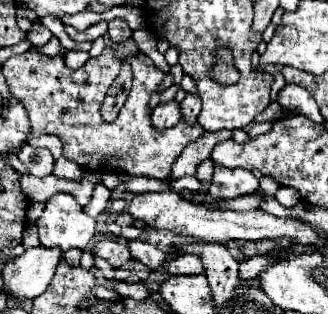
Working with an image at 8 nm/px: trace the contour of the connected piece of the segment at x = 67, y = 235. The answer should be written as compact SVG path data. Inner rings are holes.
M69 193L53 195L43 215L37 219L43 247L85 249L95 235L95 221L83 213L83 207Z

